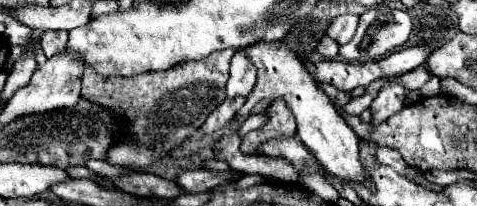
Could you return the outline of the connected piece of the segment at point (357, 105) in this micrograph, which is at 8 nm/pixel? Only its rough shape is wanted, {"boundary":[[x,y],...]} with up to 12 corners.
{"boundary":[[381,80],[367,86],[365,96],[347,104],[347,114],[361,114],[373,102]]}

